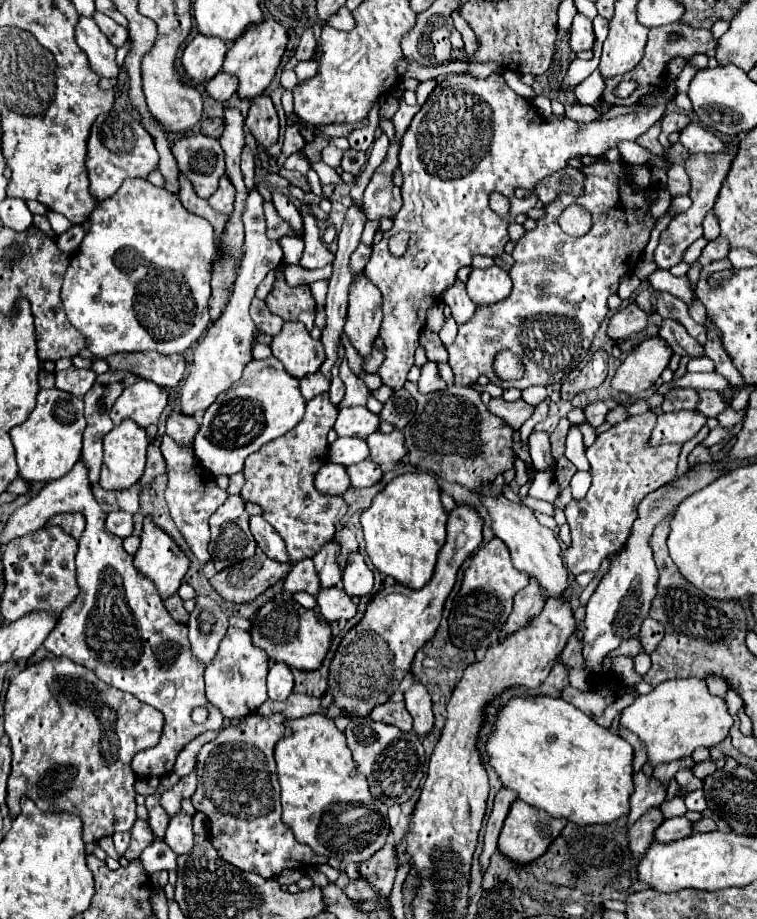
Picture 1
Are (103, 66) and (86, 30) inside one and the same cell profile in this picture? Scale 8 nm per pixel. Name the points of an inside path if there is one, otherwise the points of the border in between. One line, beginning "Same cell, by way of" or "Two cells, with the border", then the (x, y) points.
Same cell, by way of (93, 46)

